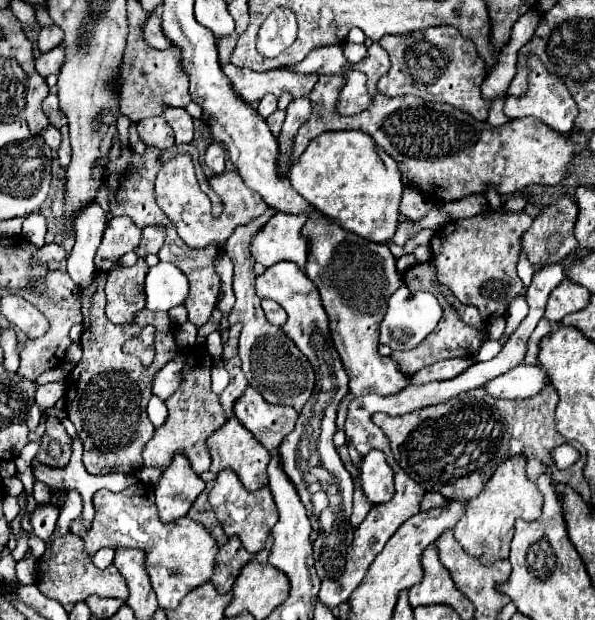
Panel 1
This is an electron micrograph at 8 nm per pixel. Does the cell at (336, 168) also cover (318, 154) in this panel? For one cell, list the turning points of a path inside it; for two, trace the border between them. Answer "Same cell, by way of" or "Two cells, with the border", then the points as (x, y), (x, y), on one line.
Same cell, by way of (327, 159)

